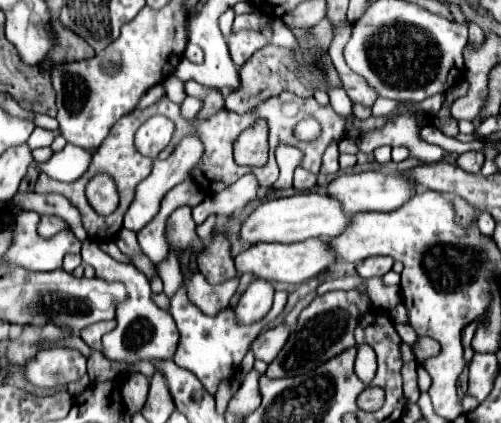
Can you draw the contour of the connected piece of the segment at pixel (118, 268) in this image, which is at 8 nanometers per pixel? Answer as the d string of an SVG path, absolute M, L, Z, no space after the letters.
M88 238L82 244L82 262L92 264L96 268L96 276L100 276L108 282L110 280L126 280L126 288L130 294L130 298L126 302L122 302L116 310L118 326L112 332L102 336L102 354L112 362L124 362L126 366L134 366L140 360L172 358L176 352L176 344L178 344L176 322L172 320L172 316L168 316L166 310L160 310L152 302L152 290L150 290L148 278L142 272L138 272L132 264L122 264L122 262L116 262L114 258L110 258L104 250L100 250L96 240L92 240L92 238Z

